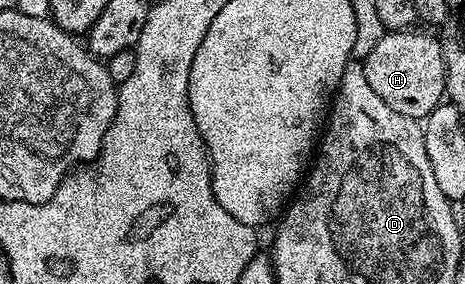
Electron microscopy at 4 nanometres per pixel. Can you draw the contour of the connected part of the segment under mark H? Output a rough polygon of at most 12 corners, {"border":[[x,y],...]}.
{"border":[[386,32],[363,59],[367,84],[423,120],[446,97],[440,41]]}

